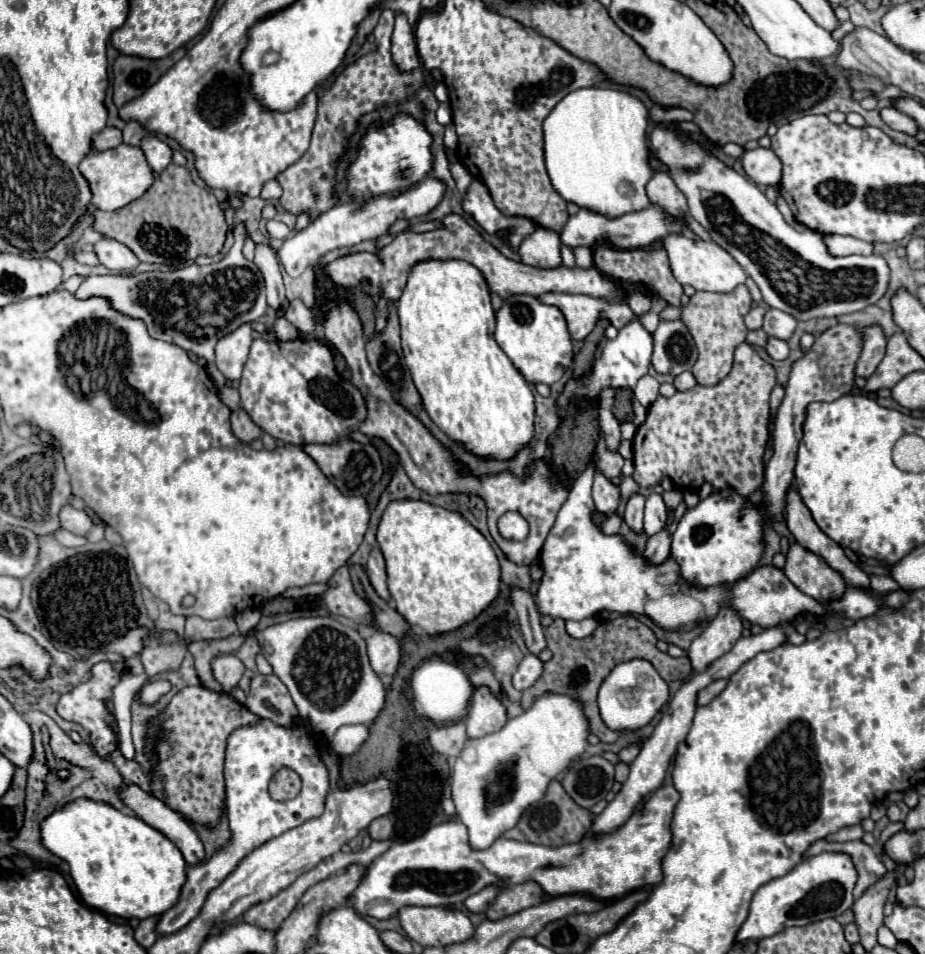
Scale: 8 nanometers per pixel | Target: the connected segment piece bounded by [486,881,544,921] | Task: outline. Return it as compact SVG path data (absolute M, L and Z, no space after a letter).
M526 881L520 885L512 885L502 889L502 893L496 897L496 901L488 907L486 917L496 921L506 915L518 913L518 909L534 907L542 901L542 887L536 881Z

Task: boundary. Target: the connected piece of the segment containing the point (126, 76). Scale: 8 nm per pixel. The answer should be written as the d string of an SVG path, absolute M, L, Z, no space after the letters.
M180 47L172 55L164 59L142 59L142 57L128 57L118 55L112 65L114 73L114 95L112 101L116 107L140 97L148 87L152 87L160 75L164 75L176 61L186 55L186 49Z

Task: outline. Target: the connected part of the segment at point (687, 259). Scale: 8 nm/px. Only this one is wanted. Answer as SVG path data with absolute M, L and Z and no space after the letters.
M670 233L664 237L664 249L670 259L672 275L682 285L692 285L696 291L714 291L714 293L726 293L732 291L736 285L746 281L746 271L736 263L736 259L724 251L714 241L702 241L702 239L688 239L680 233Z

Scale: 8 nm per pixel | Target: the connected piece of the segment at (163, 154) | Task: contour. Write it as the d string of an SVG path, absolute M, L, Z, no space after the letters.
M156 135L142 137L140 149L144 151L146 161L148 161L148 165L152 167L154 173L160 173L172 159L172 149L166 143L162 143Z

